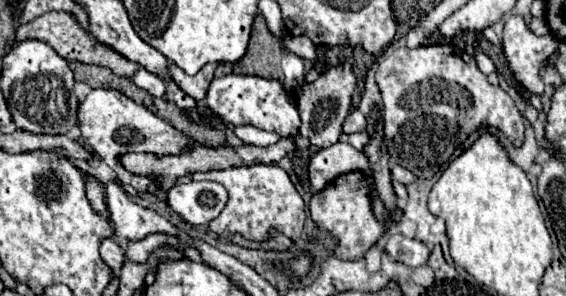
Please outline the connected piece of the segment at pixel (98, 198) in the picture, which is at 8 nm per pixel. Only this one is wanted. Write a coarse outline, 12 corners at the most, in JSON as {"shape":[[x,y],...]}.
{"shape":[[86,176],[88,200],[94,210],[108,216],[104,184],[96,176]]}

